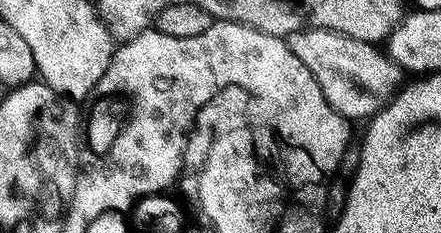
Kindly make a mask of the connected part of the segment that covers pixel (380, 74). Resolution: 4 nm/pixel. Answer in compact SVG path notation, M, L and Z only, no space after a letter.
M299 29L286 38L290 51L306 63L310 75L318 79L322 95L345 119L371 119L395 98L402 88L402 70L383 48L371 41L359 41L329 29Z

